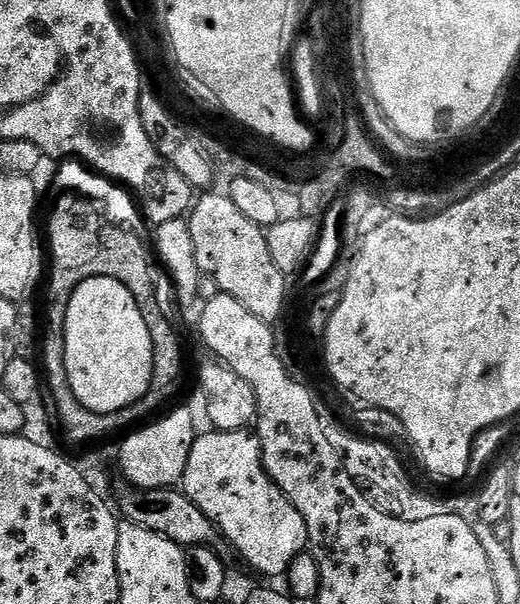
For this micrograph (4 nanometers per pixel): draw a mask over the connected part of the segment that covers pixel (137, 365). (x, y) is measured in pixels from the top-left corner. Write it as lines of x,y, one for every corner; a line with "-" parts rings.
86,276
71,295
65,320
65,366
75,399
96,413
118,413
140,401
153,384
153,344
151,331
139,311
139,303
119,283
110,277

